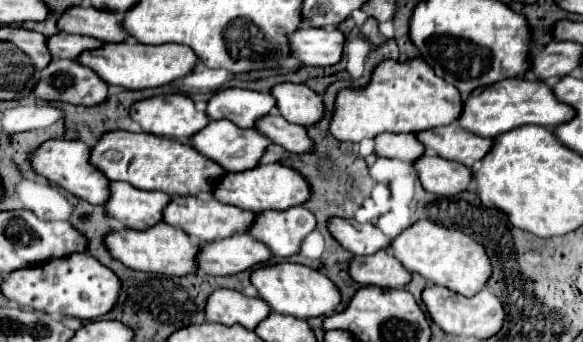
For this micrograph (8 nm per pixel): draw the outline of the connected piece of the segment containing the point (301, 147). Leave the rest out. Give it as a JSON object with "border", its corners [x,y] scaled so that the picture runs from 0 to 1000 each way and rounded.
{"border":[[[479,330],[444,348],[441,383],[448,383],[465,418],[475,418],[499,447],[530,447],[530,436],[537,436],[537,412],[530,412],[523,371],[489,354]]]}

